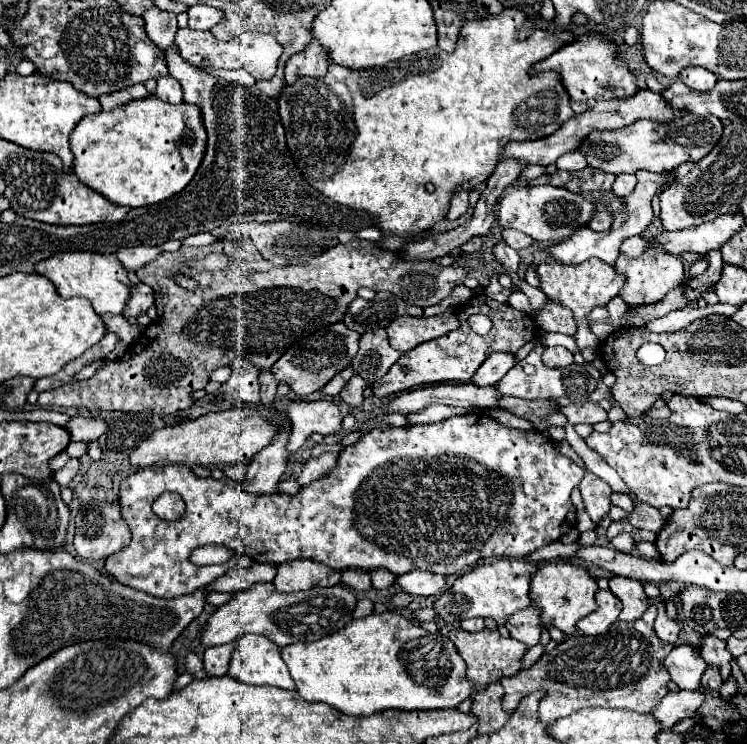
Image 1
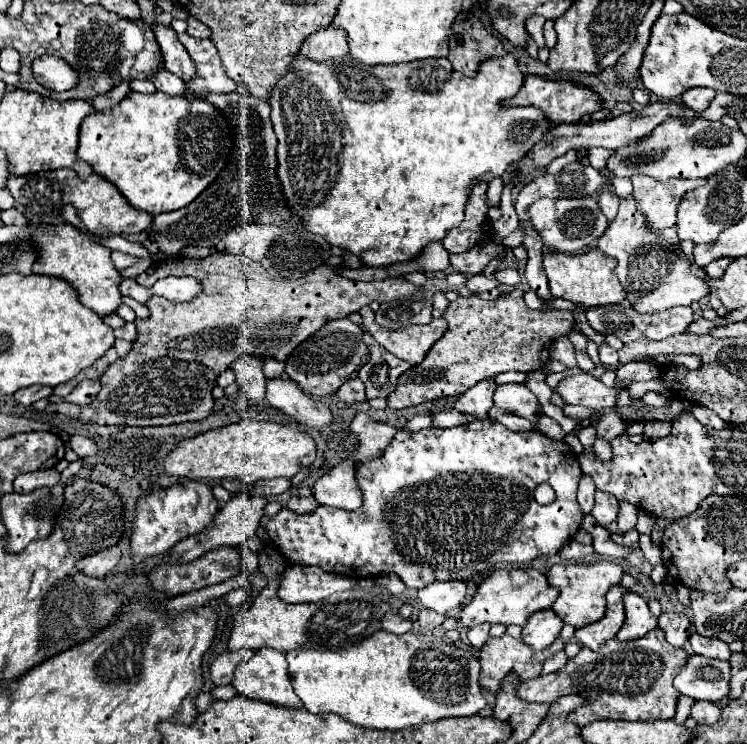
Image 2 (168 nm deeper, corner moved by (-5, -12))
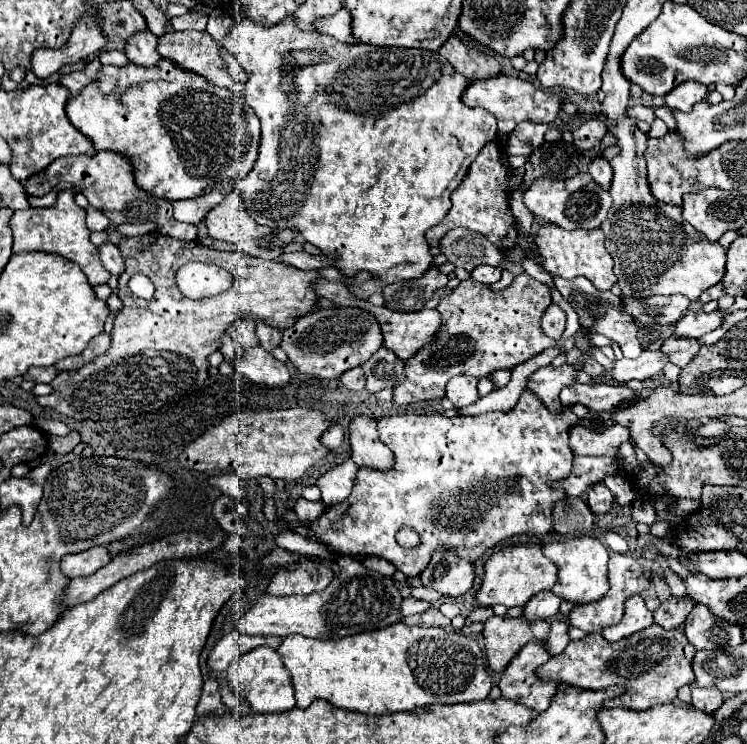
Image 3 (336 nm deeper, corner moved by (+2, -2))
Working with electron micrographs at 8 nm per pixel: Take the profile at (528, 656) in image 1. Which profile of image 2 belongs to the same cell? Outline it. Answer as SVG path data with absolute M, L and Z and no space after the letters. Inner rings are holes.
M560 650L560 652L556 652L552 658L548 658L546 662L544 662L544 674L548 674L548 672L554 672L554 670L560 670L564 664L568 662L568 656L566 656L566 652L564 650Z

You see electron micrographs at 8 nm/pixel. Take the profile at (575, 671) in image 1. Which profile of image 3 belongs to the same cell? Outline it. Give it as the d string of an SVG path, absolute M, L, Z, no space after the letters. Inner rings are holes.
M657 624L617 642L609 642L601 634L589 634L581 640L569 642L561 654L541 664L537 668L537 676L541 680L557 680L589 690L625 686L625 694L613 698L611 706L647 710L655 704L673 702L677 690L693 682L691 662L689 658L681 658L685 650L689 650L689 646L685 646L685 642L677 642L677 630L663 630Z

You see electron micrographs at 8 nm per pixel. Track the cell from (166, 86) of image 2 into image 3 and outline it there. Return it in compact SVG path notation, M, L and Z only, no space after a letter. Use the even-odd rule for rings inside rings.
M147 30L129 38L129 48L125 48L125 54L133 64L143 68L151 68L161 60L157 52L157 38L153 38Z

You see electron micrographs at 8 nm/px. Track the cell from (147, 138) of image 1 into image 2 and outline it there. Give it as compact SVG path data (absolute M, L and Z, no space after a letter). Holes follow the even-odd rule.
M130 92L120 104L104 112L94 112L82 120L78 158L86 160L94 172L108 178L134 208L156 216L184 208L200 196L200 192L204 192L204 188L208 188L208 184L212 184L212 180L216 180L222 172L232 148L232 128L214 104L196 96L188 98L168 96L164 92Z

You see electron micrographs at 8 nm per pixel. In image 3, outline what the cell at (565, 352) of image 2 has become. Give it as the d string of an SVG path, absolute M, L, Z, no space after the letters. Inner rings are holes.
M557 304L549 306L549 310L545 312L545 316L541 320L541 328L545 330L545 334L549 338L559 340L563 336L563 332L565 332L565 312Z

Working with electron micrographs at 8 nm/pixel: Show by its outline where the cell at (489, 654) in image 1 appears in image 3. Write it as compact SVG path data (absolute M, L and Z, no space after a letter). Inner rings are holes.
M491 616L483 626L487 666L501 672L513 654L529 642L543 642L549 634L549 622L525 622L521 618Z

